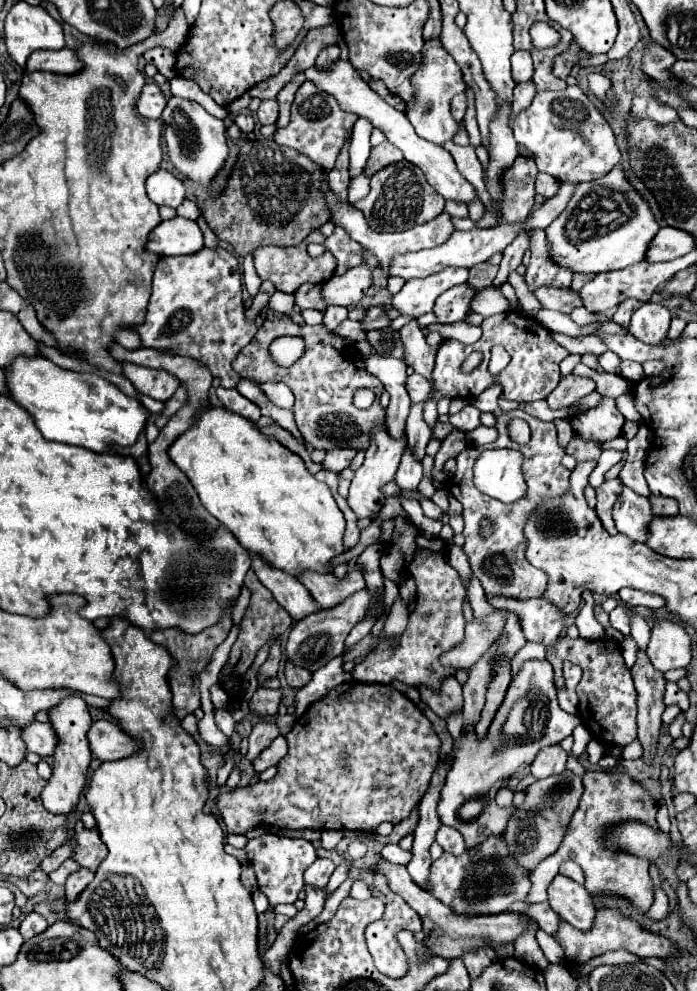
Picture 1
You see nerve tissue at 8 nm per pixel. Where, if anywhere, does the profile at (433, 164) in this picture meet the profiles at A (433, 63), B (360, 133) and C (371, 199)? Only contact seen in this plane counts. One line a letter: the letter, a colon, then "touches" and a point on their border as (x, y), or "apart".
A: touches (416, 132)
B: touches (366, 121)
C: touches (425, 178)

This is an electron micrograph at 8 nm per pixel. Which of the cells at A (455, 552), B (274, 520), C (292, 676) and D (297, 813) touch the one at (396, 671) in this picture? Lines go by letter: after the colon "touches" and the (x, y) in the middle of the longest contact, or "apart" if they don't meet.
A: touches (454, 568)
B: apart
C: apart
D: touches (370, 683)

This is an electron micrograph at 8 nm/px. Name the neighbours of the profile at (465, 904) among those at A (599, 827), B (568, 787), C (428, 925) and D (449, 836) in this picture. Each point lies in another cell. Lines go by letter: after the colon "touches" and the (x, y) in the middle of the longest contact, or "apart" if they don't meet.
A: touches (529, 887)
B: touches (512, 856)
C: touches (462, 912)
D: touches (455, 854)

